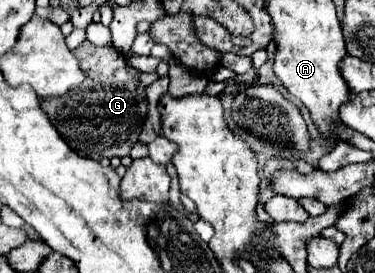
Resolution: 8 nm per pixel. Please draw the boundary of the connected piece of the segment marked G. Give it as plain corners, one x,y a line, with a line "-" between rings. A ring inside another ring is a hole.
83,41
73,49
73,55
79,59
85,81
69,89
63,97
41,99
41,109
75,153
95,161
129,155
131,147
137,143
137,131
147,117
145,87
139,85
139,71
129,67
113,45
95,47
93,43

